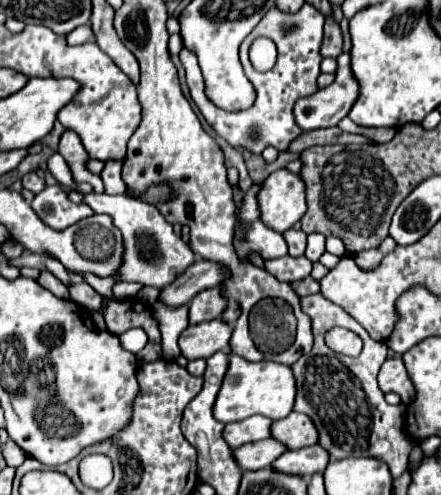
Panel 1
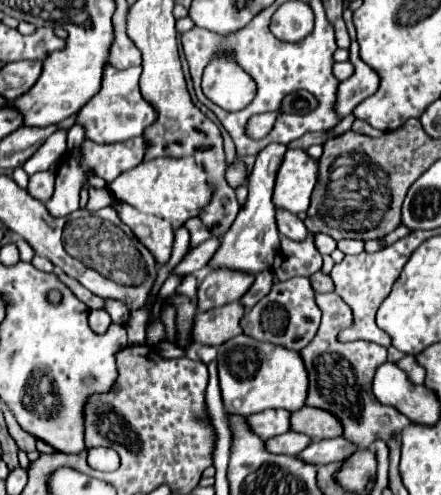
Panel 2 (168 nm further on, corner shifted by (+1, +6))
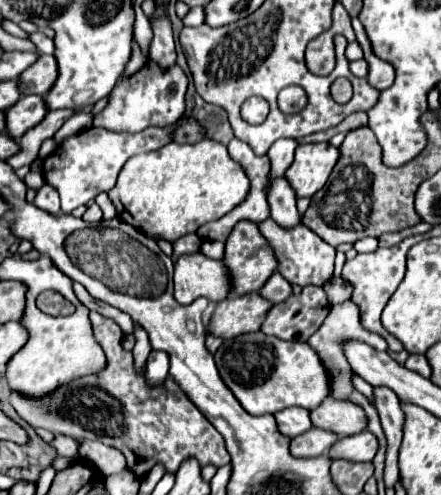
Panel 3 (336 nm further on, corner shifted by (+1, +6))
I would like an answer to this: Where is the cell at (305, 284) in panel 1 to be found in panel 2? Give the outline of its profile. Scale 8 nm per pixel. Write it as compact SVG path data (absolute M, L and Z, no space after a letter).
M320 271L314 273L310 277L310 283L312 283L316 293L330 293L330 291L334 291L334 283L332 283L330 275L326 275L326 273L320 273Z

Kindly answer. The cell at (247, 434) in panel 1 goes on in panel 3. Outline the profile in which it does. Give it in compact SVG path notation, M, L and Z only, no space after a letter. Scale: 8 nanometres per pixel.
M288 407L288 409L274 413L278 431L284 433L286 437L296 437L308 431L308 427L312 427L308 413L310 413L308 409L300 409L300 407Z

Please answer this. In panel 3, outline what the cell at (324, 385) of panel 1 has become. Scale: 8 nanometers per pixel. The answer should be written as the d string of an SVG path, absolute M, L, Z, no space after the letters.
M344 301L344 303L338 303L338 305L332 305L330 307L330 313L326 317L326 321L322 323L322 327L308 339L308 345L312 349L316 349L326 373L328 373L328 379L330 379L330 397L332 399L342 399L342 401L348 401L350 399L350 393L354 391L354 383L352 383L352 377L354 377L354 371L348 363L348 359L344 357L344 343L348 341L362 341L378 351L386 351L386 341L380 339L378 335L374 333L368 333L362 325L360 325L360 309L352 303L352 301Z

